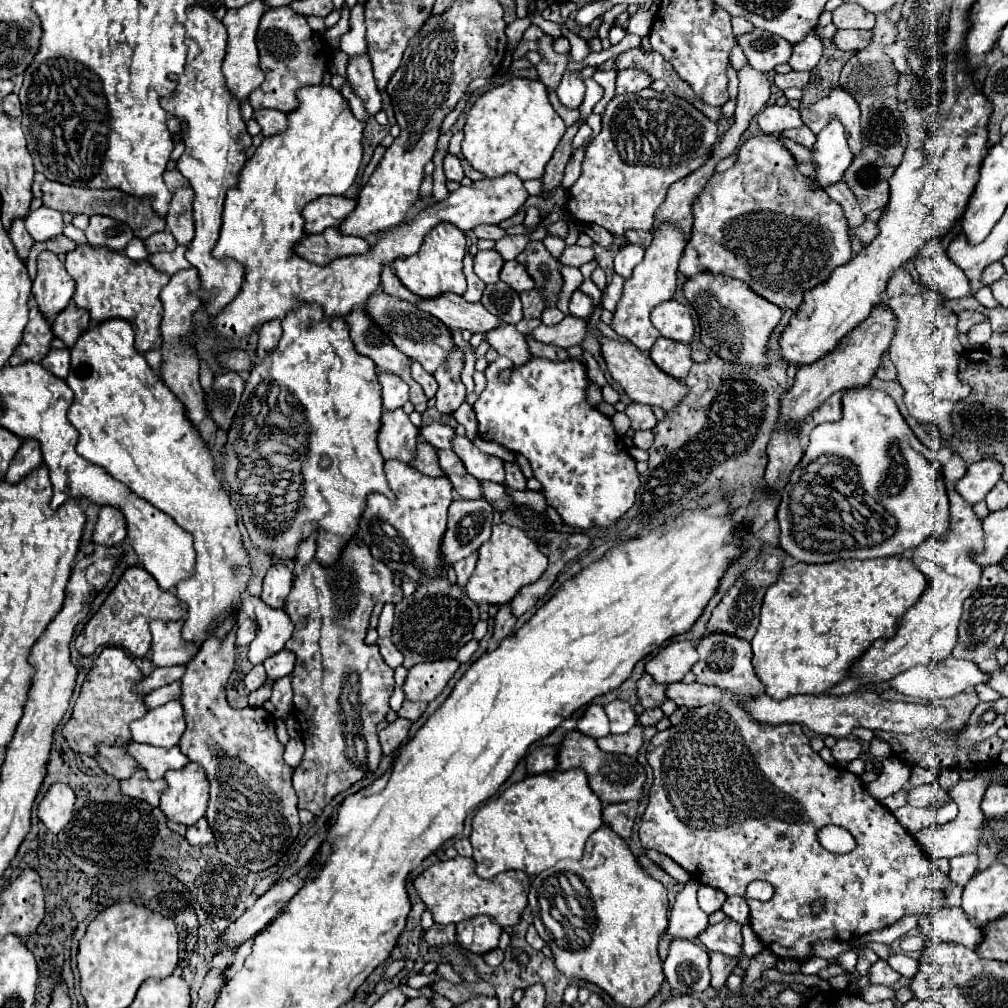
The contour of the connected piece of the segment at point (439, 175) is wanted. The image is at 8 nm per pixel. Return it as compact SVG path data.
M438 149L438 151L435 151L432 159L434 163L432 197L436 201L442 201L450 194L446 187L447 179L443 171L443 159L446 153L448 153L446 149Z

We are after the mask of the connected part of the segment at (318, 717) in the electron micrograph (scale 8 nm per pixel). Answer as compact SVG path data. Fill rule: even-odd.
M312 533L298 545L292 573L292 591L284 609L294 623L294 635L286 643L286 649L298 657L292 673L294 719L302 727L306 745L302 765L294 769L294 789L298 795L298 807L308 809L318 817L338 793L378 769L382 749L378 743L376 725L390 711L388 699L394 691L394 671L384 663L376 645L364 643L364 625L370 623L376 603L398 603L402 599L402 589L394 583L394 573L368 553L368 547L358 535L342 547L342 553L334 565L324 567L316 561L316 533Z

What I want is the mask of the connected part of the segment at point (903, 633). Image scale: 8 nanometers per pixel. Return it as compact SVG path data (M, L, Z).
M952 453L950 463L944 465L944 479L950 497L950 533L948 537L940 537L940 541L924 541L924 545L914 551L912 561L926 575L928 587L922 593L920 601L904 613L904 621L898 625L894 637L872 643L872 647L858 661L852 663L850 675L858 677L862 685L888 681L918 663L946 659L956 645L962 603L978 587L982 573L982 569L972 559L972 551L980 551L980 547L984 545L980 519L974 515L972 505L962 501L962 497L954 489L954 483L964 477L966 469L966 461L960 459L960 455L956 457L956 453Z

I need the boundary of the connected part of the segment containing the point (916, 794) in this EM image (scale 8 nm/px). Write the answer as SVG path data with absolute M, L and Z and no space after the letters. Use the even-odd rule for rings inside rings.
M930 783L922 787L908 787L908 805L912 807L942 807L948 803L948 793L940 785Z

